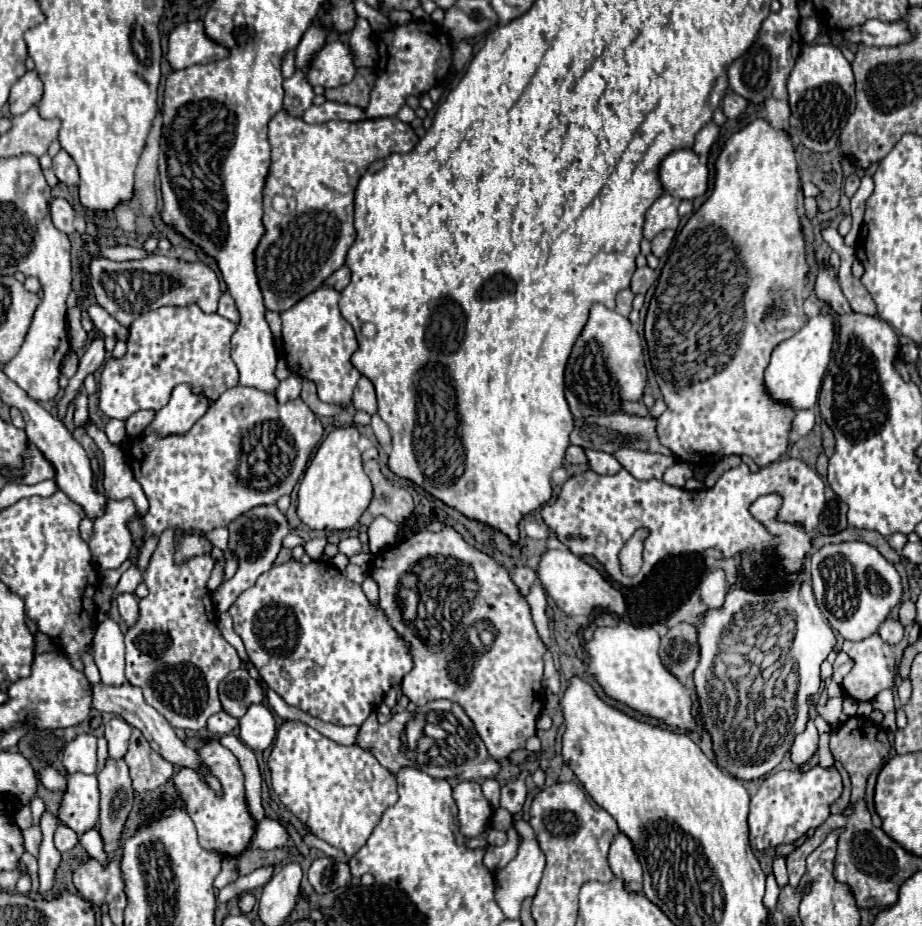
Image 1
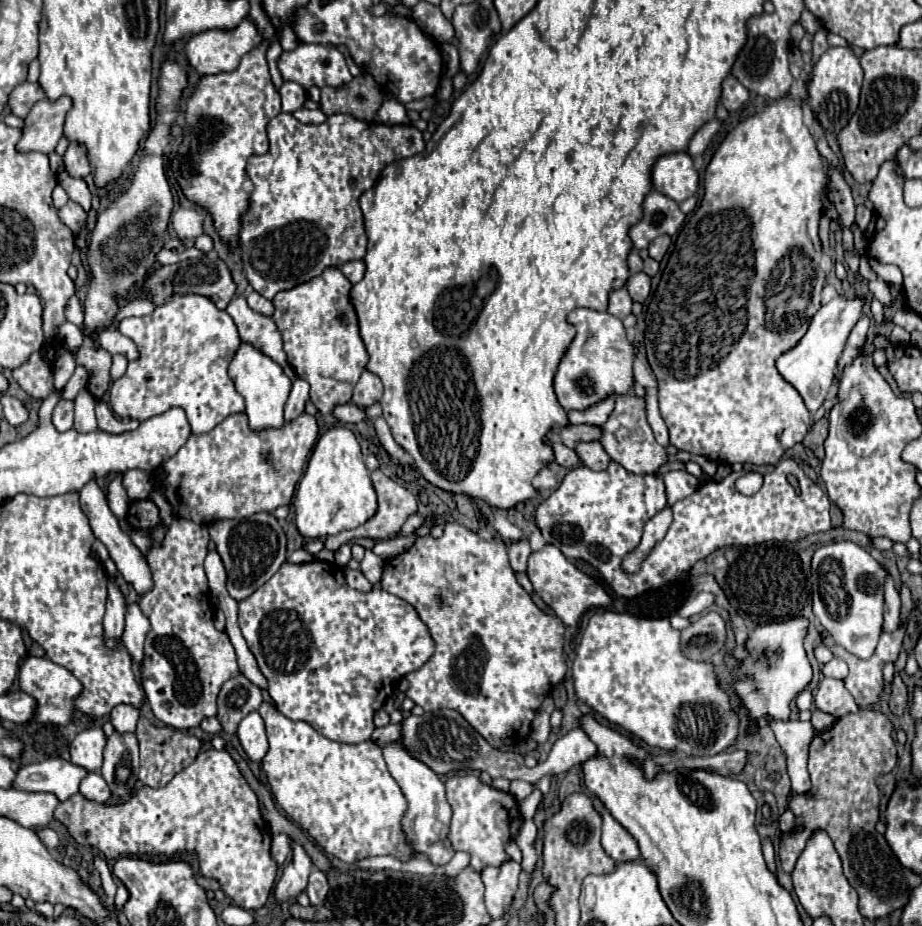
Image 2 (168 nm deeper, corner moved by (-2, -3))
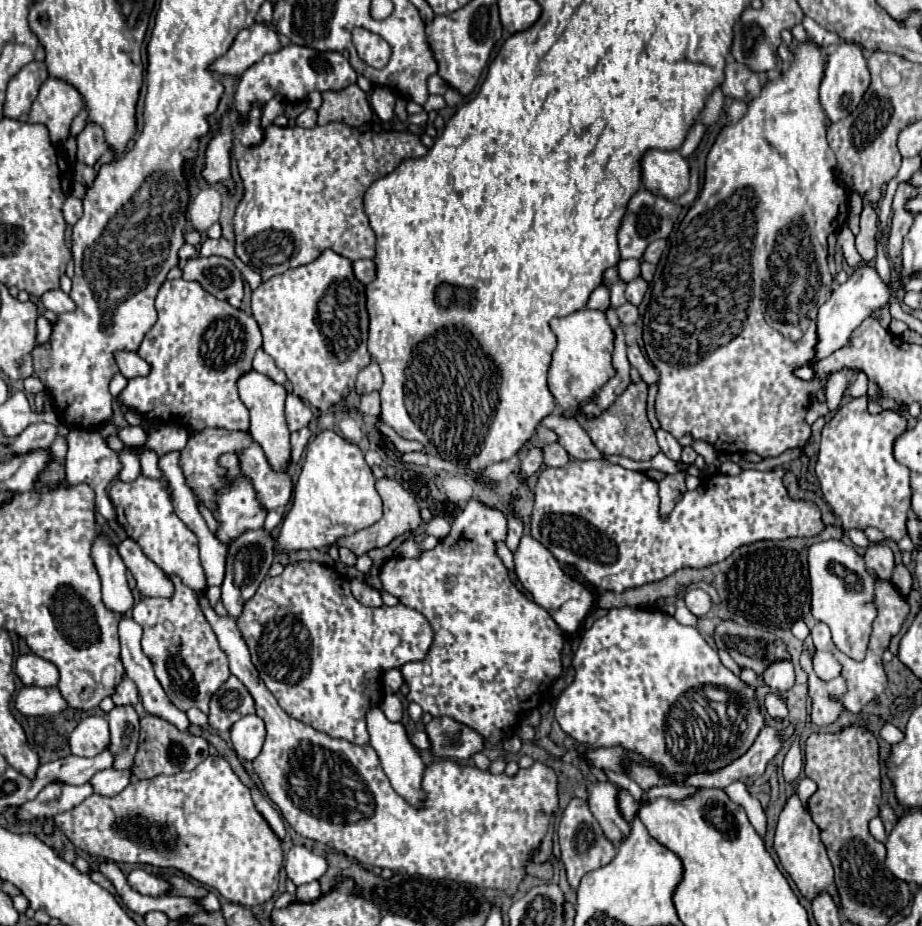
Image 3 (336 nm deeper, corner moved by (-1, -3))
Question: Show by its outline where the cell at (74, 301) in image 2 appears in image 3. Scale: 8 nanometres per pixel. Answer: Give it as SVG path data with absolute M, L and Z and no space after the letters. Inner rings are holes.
M62 289L56 291L48 291L46 295L42 295L42 303L46 309L54 311L54 313L70 313L76 309L76 303L72 301L72 297L68 293L64 293Z

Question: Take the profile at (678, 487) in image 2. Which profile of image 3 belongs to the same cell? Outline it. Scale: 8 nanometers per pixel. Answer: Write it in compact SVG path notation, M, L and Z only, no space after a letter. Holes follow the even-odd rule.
M691 465L686 471L678 471L674 475L666 475L660 481L660 515L666 517L674 509L674 505L682 499L686 493L686 477L688 475L698 476L700 470Z

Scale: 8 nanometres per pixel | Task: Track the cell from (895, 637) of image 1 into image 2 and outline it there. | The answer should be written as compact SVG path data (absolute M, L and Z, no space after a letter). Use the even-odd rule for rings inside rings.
M887 571L887 579L885 579L885 623L883 623L883 631L895 631L899 625L899 609L901 609L901 601L899 601L899 591L895 589L895 583Z

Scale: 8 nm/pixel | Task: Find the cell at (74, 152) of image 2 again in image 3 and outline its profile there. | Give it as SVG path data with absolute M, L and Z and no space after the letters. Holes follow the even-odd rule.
M88 123L84 131L76 137L76 159L88 167L94 167L104 149L106 145L102 139L102 129L94 123Z

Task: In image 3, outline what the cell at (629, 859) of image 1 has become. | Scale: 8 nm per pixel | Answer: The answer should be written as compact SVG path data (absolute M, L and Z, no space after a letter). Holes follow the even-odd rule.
M594 783L588 791L588 805L598 819L604 835L614 845L620 845L630 835L630 825L622 819L616 801L616 789L612 783Z

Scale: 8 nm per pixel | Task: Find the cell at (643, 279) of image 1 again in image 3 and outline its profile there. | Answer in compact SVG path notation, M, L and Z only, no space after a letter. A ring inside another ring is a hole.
M642 277L630 281L630 283L626 285L626 299L628 299L632 305L640 305L646 289L648 289L648 283L646 283Z

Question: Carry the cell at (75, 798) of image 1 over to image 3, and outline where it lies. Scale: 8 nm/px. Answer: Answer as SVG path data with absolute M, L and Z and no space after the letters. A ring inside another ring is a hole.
M106 769L96 773L90 783L94 787L94 793L104 795L104 797L114 797L118 795L128 783L130 783L130 771L114 771L114 769Z

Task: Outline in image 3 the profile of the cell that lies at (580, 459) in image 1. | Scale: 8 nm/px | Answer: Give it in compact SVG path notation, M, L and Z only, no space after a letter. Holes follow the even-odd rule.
M550 443L548 447L544 447L544 463L548 467L564 467L568 461L570 457L560 443Z

